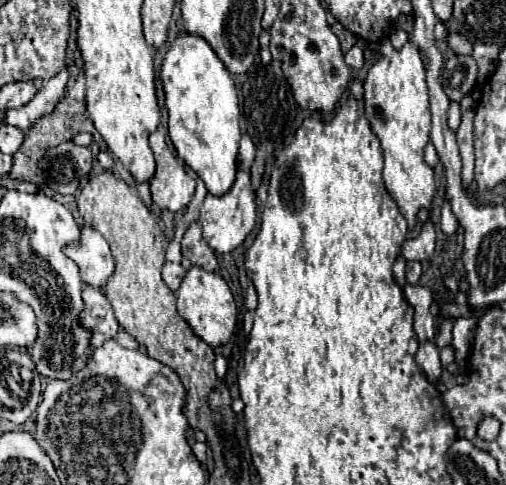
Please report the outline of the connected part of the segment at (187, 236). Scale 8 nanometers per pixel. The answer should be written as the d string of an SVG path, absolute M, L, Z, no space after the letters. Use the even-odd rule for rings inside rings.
M193 222L184 234L182 251L188 255L192 265L198 265L206 271L216 271L218 269L216 253L206 243L206 239L202 235L202 228L196 222Z

